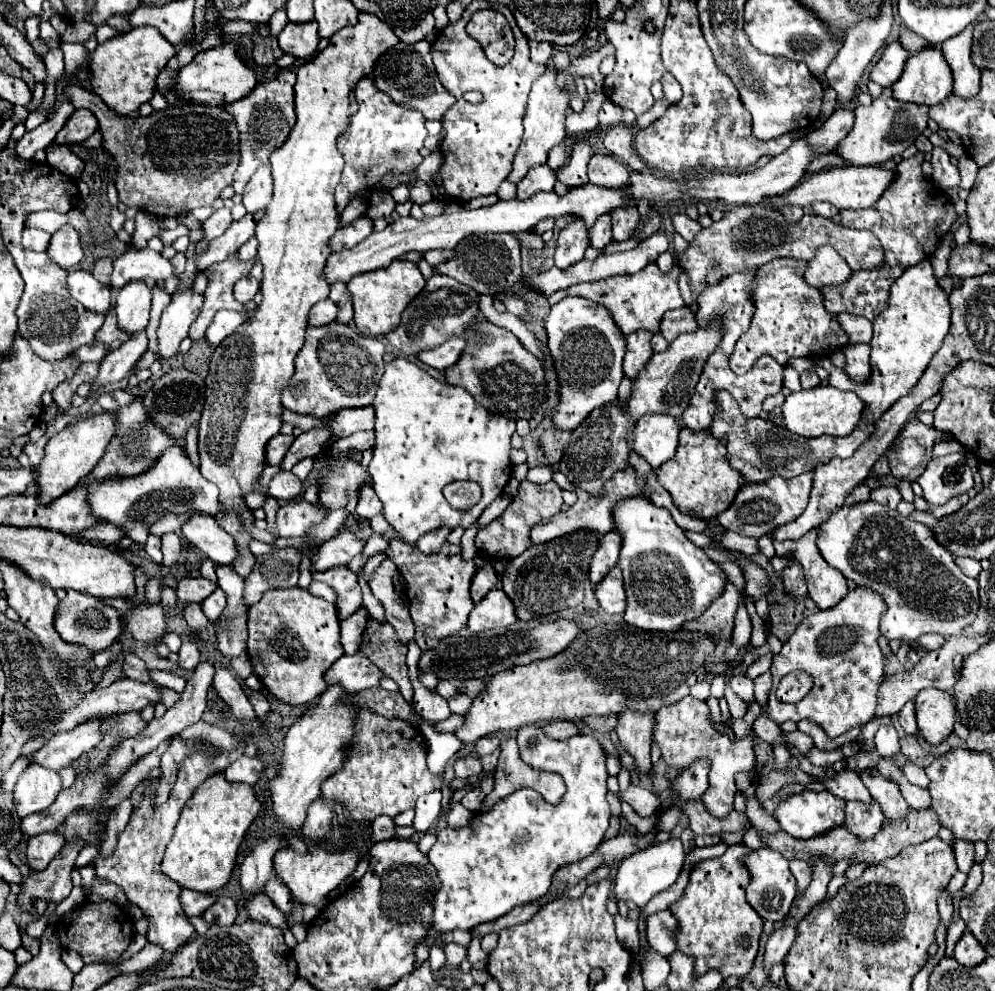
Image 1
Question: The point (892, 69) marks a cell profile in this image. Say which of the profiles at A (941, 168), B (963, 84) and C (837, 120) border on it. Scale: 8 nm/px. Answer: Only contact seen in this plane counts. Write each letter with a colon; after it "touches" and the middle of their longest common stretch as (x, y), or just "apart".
A: apart
B: apart
C: apart

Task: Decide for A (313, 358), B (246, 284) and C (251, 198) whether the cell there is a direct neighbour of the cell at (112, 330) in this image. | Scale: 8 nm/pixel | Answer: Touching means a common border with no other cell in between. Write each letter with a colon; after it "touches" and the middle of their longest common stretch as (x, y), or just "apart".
A: apart
B: apart
C: apart

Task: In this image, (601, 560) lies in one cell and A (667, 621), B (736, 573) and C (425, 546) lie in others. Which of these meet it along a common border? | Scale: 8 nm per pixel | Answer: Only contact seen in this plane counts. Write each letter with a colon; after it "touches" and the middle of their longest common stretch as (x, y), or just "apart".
A: touches (620, 543)
B: apart
C: apart

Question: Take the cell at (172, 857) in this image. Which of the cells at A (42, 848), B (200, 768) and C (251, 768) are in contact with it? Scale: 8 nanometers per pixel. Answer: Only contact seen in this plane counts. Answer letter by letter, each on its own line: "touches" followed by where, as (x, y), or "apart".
A: apart
B: touches (173, 832)
C: touches (235, 781)

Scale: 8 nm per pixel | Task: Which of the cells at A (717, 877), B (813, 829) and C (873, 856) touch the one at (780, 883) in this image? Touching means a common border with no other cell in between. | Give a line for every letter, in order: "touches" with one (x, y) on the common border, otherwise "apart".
A: touches (747, 887)
B: apart
C: touches (777, 852)

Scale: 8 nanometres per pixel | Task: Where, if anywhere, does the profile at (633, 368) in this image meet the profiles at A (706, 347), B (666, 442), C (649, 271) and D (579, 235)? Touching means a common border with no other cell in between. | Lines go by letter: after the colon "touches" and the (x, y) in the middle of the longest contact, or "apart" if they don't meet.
A: touches (643, 368)
B: apart
C: touches (640, 330)
D: apart

